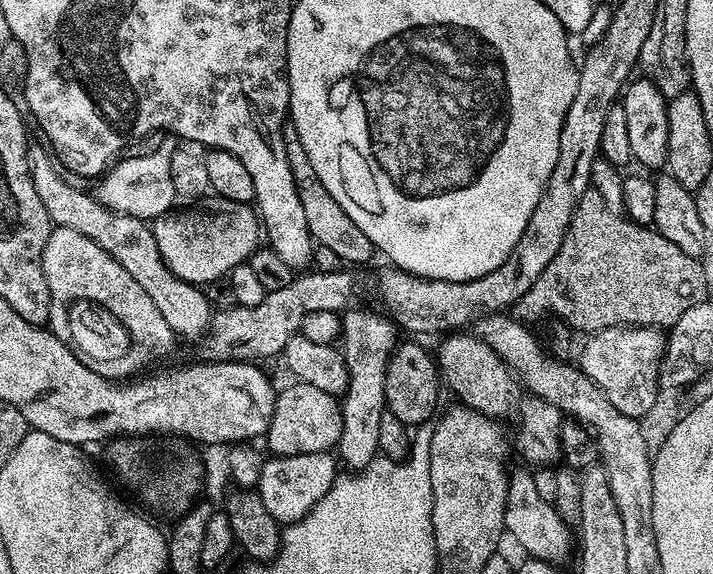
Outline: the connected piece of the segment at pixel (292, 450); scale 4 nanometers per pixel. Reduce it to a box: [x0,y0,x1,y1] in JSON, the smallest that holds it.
[266,382,342,456]

